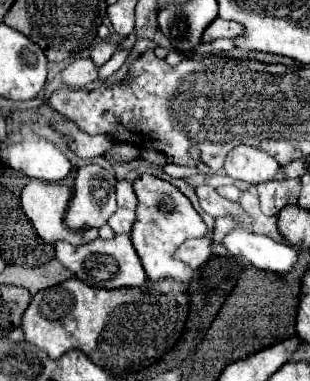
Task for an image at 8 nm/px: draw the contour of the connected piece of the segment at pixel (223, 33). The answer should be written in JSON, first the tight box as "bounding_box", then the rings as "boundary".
{"bounding_box":[203,18,245,44],"boundary":[[[215,18],[207,26],[207,30],[203,34],[203,42],[207,44],[207,42],[213,42],[217,38],[237,38],[243,32],[245,32],[245,28],[239,22],[229,22],[229,20],[223,20],[223,18]]]}

